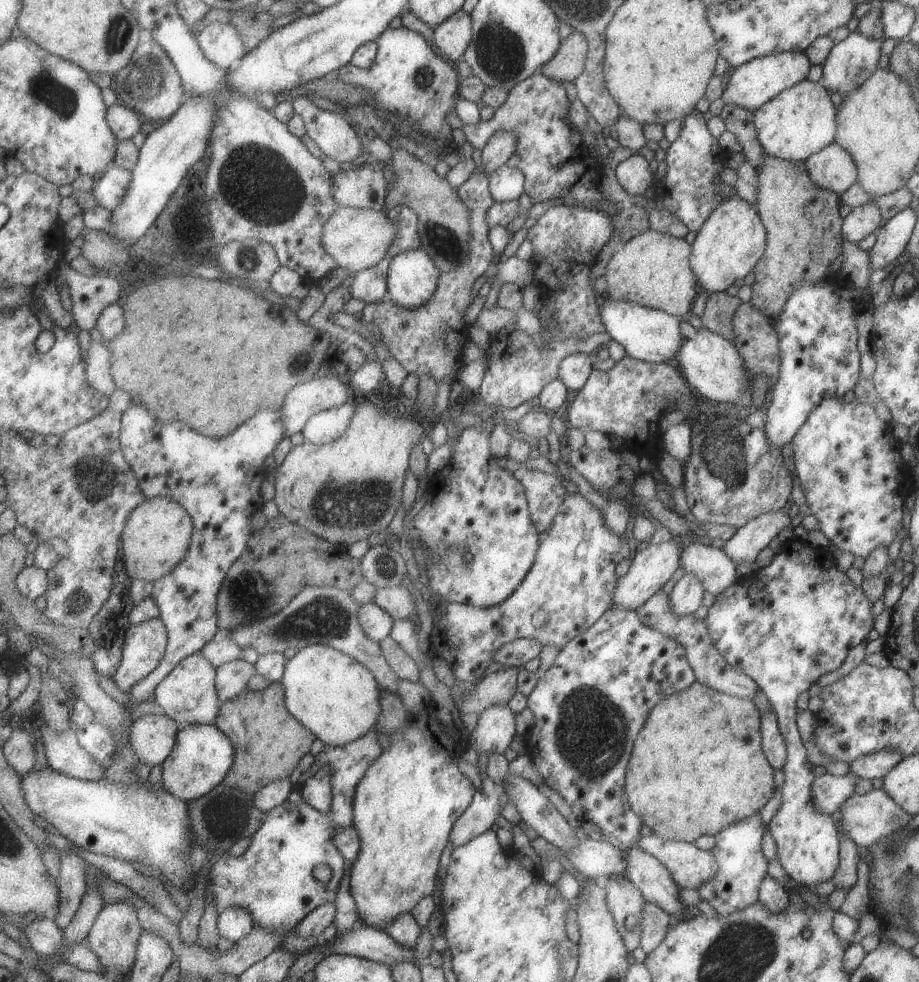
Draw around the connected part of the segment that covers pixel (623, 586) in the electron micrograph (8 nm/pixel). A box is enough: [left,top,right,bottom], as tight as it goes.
[612,539,681,610]

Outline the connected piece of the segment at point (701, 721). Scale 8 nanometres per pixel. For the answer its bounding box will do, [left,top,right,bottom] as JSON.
[626,681,778,843]

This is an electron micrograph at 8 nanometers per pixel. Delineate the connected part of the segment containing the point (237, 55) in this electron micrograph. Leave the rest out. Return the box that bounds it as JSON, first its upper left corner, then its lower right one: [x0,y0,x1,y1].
[198,22,250,71]

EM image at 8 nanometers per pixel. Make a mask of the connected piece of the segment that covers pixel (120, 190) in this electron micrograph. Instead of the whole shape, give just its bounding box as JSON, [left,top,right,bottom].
[93,166,134,211]

